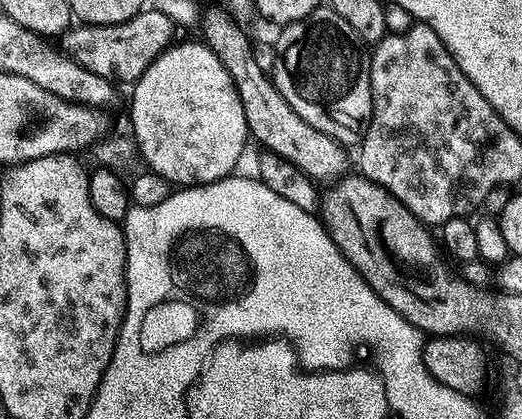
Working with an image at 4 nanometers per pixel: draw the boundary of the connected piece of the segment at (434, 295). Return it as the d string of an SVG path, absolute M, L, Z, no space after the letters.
M348 175L333 189L336 190L328 192L327 195L325 193L321 198L321 220L329 230L338 252L354 264L354 270L370 284L372 291L376 291L380 299L384 299L384 303L388 303L388 307L408 319L408 323L422 330L423 334L435 337L466 335L471 332L473 325L481 323L482 312L486 309L480 295L482 293L458 277L452 277L438 263L437 253L440 251L435 238L434 241L430 238L431 230L418 221L387 189L361 175Z

